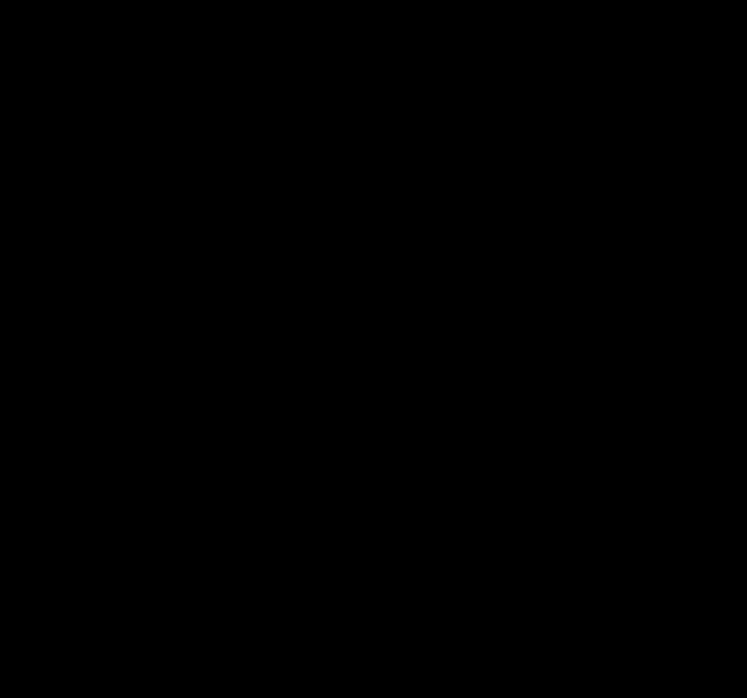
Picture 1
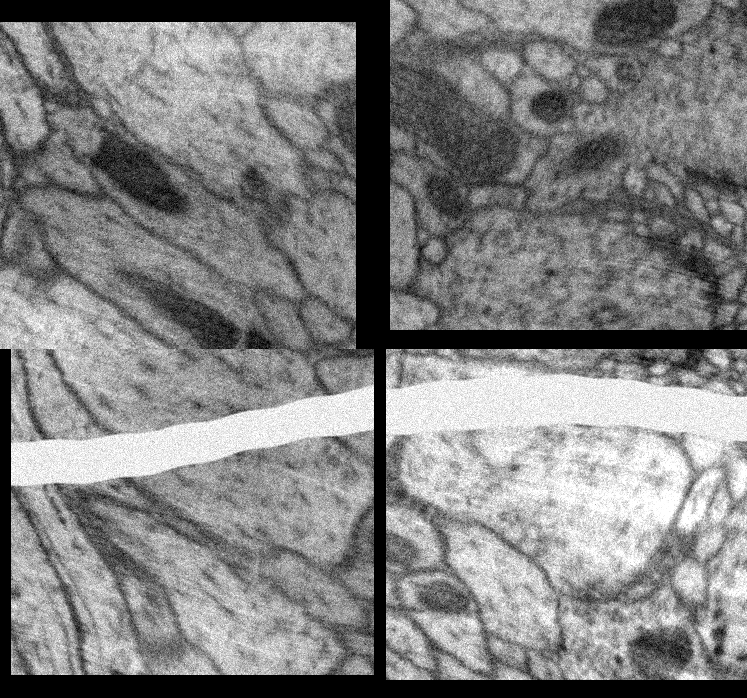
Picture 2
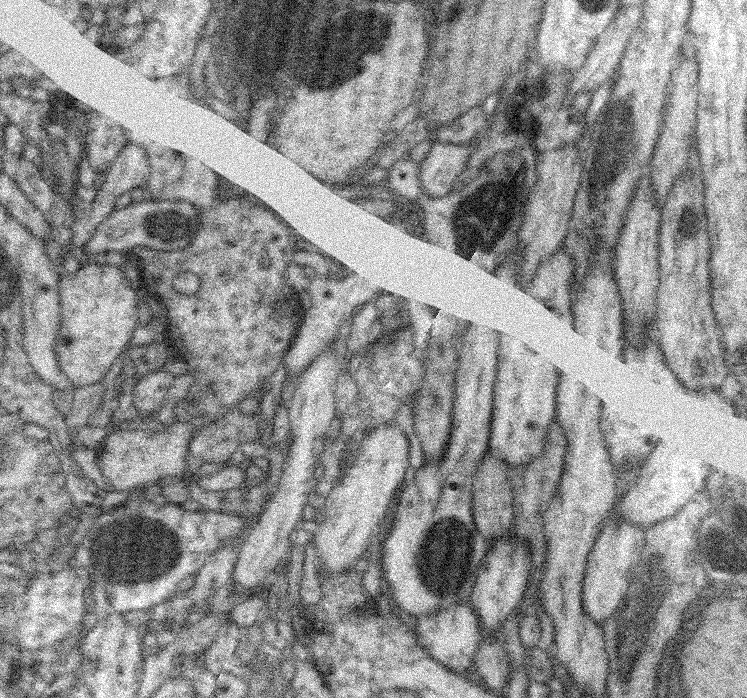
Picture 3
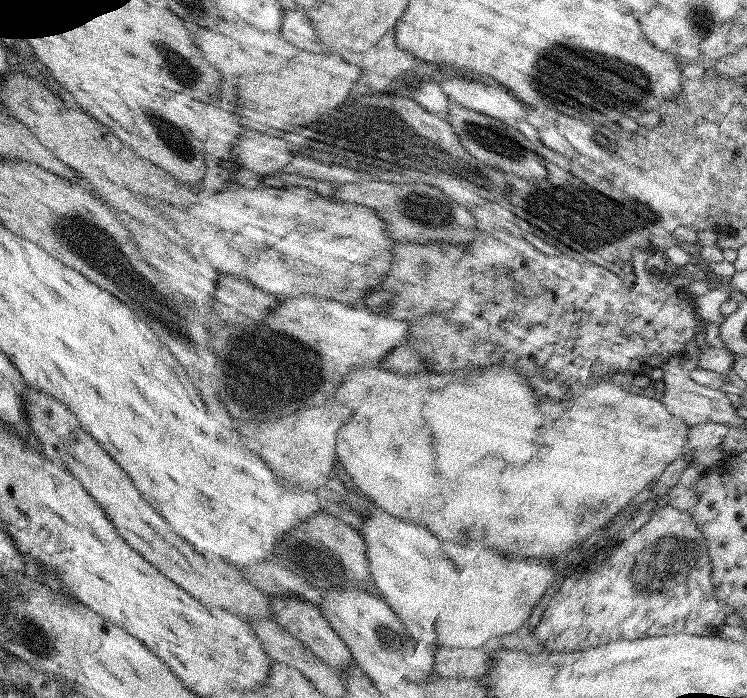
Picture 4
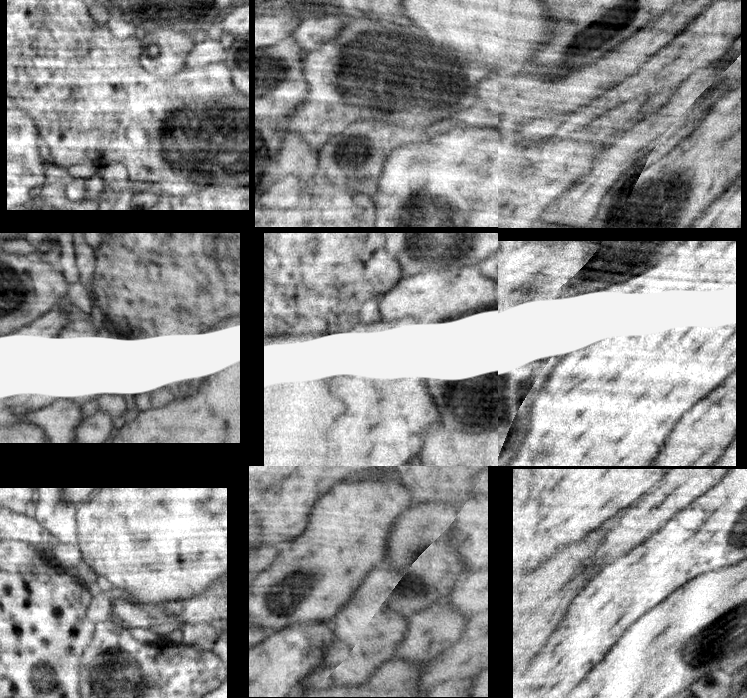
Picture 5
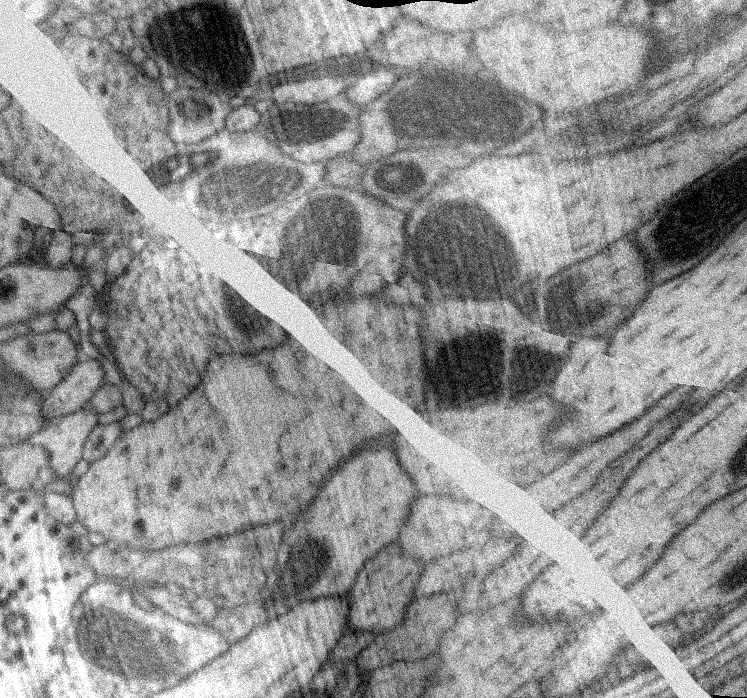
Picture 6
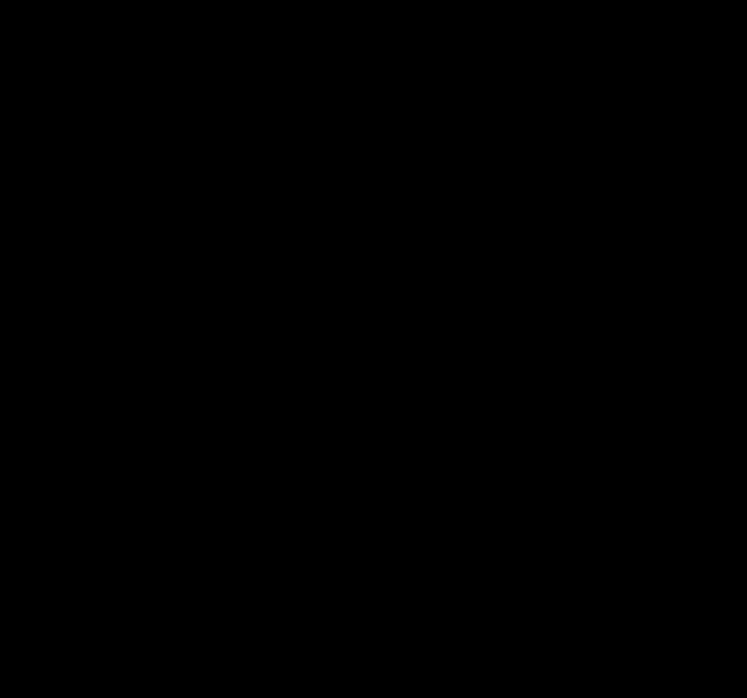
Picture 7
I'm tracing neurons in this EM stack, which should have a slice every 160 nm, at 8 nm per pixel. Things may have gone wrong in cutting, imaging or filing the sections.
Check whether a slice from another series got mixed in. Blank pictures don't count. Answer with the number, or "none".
3

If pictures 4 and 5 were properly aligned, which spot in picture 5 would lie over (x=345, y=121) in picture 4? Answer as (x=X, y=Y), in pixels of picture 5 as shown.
(x=392, y=56)

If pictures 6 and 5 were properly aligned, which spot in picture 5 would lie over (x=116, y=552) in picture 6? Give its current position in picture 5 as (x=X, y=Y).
(x=133, y=591)

